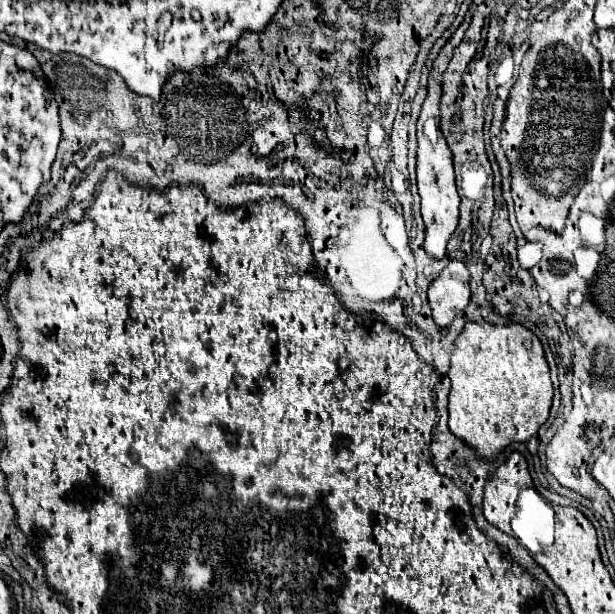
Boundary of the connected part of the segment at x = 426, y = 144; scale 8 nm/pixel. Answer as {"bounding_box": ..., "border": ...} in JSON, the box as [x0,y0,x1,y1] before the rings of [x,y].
{"bounding_box":[417,62,459,260],"border":[[[443,62],[443,66],[431,66],[427,98],[423,102],[421,116],[417,120],[417,188],[419,188],[419,196],[421,196],[421,216],[425,222],[423,248],[435,260],[441,260],[445,256],[447,242],[453,236],[457,222],[459,222],[459,194],[455,188],[453,158],[451,158],[451,150],[439,130],[441,76],[443,76],[445,68],[447,68],[447,62]]]}

